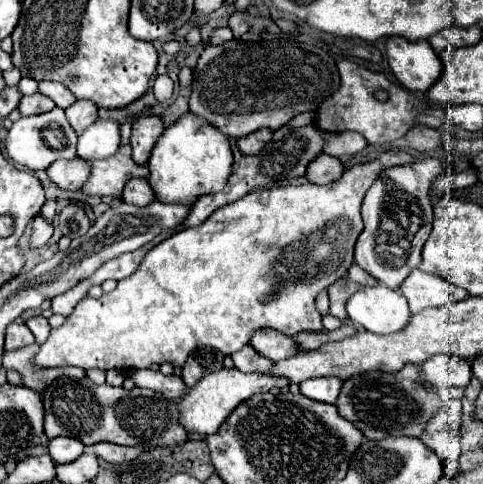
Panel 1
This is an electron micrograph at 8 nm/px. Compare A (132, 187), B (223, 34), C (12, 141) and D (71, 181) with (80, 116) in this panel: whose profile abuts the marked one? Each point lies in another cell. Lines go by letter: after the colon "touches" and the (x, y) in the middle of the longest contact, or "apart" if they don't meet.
A: apart
B: apart
C: touches (69, 123)
D: apart

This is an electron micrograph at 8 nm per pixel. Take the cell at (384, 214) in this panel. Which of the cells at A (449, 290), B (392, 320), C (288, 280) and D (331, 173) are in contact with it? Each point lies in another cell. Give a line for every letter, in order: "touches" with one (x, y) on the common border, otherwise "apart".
A: touches (407, 276)
B: touches (386, 286)
C: touches (363, 200)
D: apart

